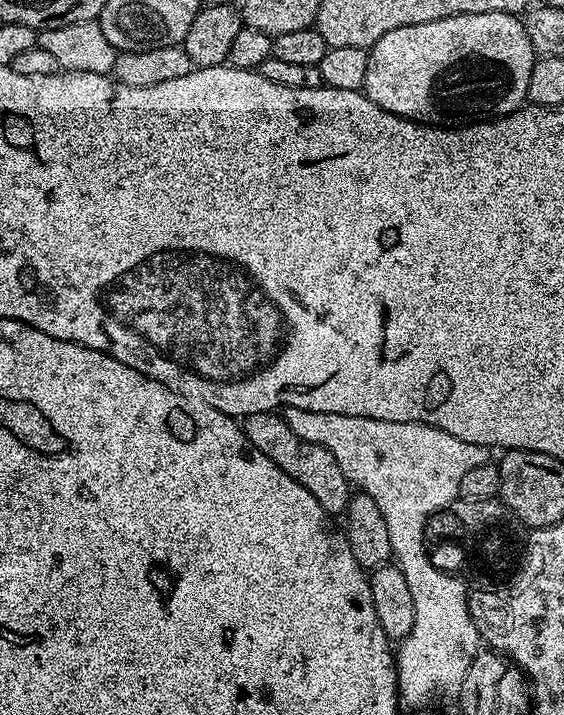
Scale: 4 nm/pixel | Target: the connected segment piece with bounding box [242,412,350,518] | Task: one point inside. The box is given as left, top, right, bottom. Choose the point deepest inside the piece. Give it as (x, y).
(310, 465)

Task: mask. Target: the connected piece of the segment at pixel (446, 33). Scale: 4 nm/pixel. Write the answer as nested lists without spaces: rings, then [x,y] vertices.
[[[487,12],[486,14],[458,14],[450,18],[442,18],[434,22],[422,22],[414,26],[398,26],[398,30],[390,30],[390,34],[382,34],[376,45],[368,53],[368,65],[366,66],[366,82],[362,89],[365,96],[371,98],[382,110],[392,112],[396,116],[409,118],[422,118],[423,123],[437,126],[463,126],[473,121],[490,120],[497,116],[505,116],[521,107],[527,101],[528,87],[530,86],[530,74],[532,67],[537,62],[537,54],[532,49],[530,38],[524,29],[523,19],[519,15],[510,12]]]

